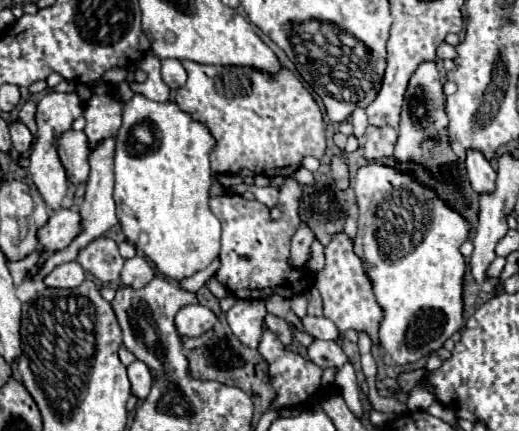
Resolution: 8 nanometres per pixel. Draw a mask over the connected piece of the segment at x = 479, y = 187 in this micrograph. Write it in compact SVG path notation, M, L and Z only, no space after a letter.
M469 148L465 158L465 168L467 168L469 184L477 194L491 192L491 188L495 188L495 170L491 162L483 156L483 152Z

